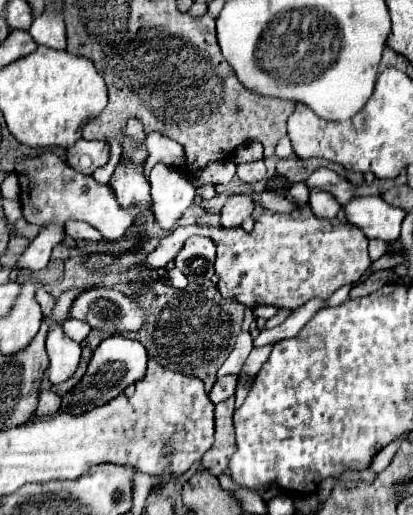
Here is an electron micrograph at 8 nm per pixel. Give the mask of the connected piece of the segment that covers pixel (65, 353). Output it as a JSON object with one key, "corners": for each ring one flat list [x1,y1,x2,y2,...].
{"corners":[[52,324,52,330,46,338,46,352,50,358,50,366,46,370,46,376,50,384,62,384,72,376,72,370,78,368,78,354,80,344,66,338,60,324]]}

